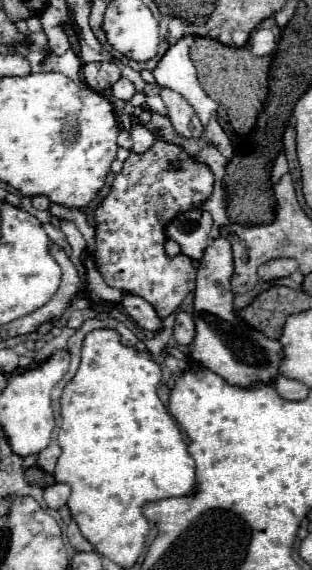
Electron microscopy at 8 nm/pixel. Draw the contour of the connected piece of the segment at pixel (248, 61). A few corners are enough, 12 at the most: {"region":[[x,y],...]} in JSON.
{"region":[[195,37],[203,91],[247,135],[267,95],[271,55]]}

